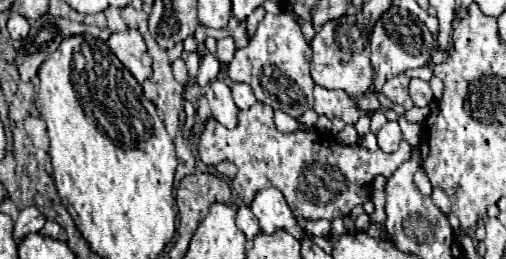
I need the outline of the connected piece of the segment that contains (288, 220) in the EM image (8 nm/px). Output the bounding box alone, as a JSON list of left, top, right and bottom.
[250,187,304,239]

